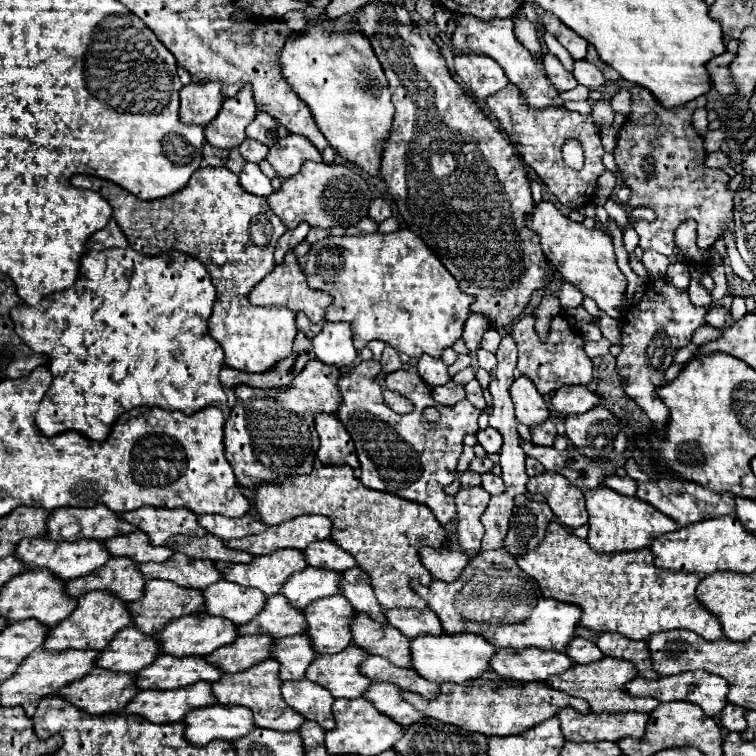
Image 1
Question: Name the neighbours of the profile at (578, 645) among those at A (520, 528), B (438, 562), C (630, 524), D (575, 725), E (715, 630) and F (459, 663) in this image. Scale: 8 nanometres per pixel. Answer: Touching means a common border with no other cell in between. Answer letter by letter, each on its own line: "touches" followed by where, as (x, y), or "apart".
A: touches (509, 552)
B: touches (457, 578)
C: apart
D: apart
E: touches (549, 597)
F: touches (476, 634)

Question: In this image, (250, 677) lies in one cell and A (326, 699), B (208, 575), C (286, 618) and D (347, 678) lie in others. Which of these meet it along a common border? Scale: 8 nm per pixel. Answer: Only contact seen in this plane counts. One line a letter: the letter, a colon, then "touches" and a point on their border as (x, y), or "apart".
A: touches (290, 706)
B: apart
C: apart
D: apart

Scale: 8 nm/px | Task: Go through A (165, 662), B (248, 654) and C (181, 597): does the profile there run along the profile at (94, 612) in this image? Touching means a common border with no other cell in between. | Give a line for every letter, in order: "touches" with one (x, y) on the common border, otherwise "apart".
A: apart
B: apart
C: touches (130, 612)

